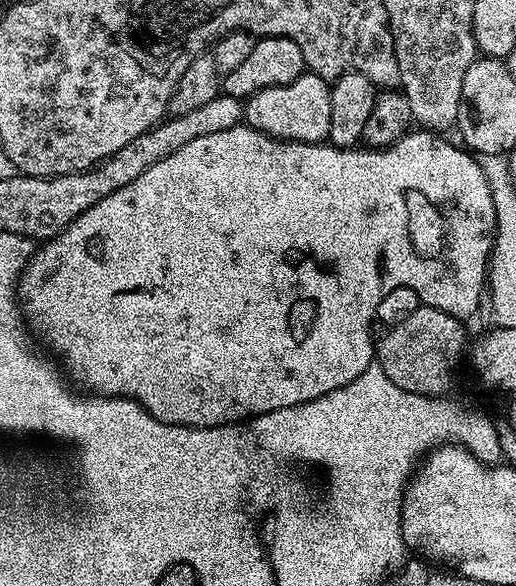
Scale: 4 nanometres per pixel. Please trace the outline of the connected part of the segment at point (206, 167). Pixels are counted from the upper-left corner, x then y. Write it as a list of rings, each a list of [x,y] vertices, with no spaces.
[[[245,126],[232,130],[220,130],[220,134],[208,134],[204,138],[196,138],[194,141],[188,142],[188,146],[176,150],[176,154],[168,154],[168,158],[156,162],[156,166],[148,166],[148,170],[144,170],[144,174],[140,174],[140,178],[136,178],[136,182],[128,182],[128,186],[120,186],[120,190],[116,190],[116,194],[108,194],[108,198],[100,198],[100,202],[96,202],[96,206],[92,206],[92,210],[84,210],[84,214],[80,214],[80,218],[76,218],[76,222],[72,222],[59,236],[53,236],[51,240],[45,241],[35,251],[18,282],[18,299],[22,314],[26,317],[31,333],[37,334],[39,337],[42,335],[46,339],[47,346],[45,345],[45,347],[56,357],[61,371],[79,389],[99,396],[126,396],[128,399],[142,404],[144,410],[148,410],[148,414],[152,414],[152,418],[165,424],[215,428],[221,424],[237,424],[250,419],[251,416],[268,414],[272,410],[280,410],[320,398],[332,390],[348,386],[348,382],[360,378],[360,374],[364,374],[364,370],[368,370],[375,363],[376,344],[373,339],[370,341],[370,323],[373,322],[374,315],[377,314],[378,307],[382,304],[382,299],[392,295],[397,288],[411,288],[412,291],[418,292],[419,298],[422,299],[419,301],[425,307],[443,308],[444,314],[451,313],[460,321],[465,321],[466,316],[472,315],[481,304],[483,307],[484,293],[488,288],[488,269],[490,254],[494,246],[495,229],[490,180],[484,178],[481,163],[465,147],[459,146],[457,143],[454,145],[452,141],[445,140],[446,138],[445,135],[435,134],[429,130],[411,130],[405,136],[401,136],[395,144],[389,144],[387,148],[376,149],[365,146],[335,148],[329,142],[301,144],[295,140],[277,140],[260,130]]]

